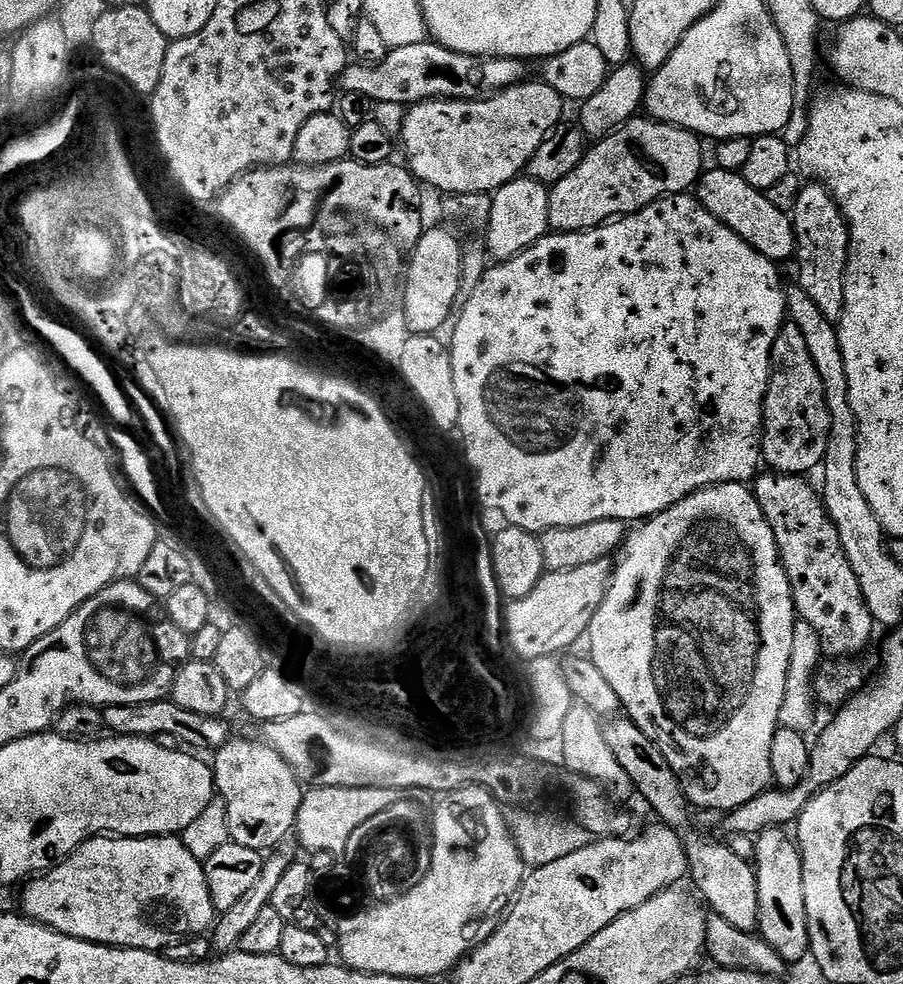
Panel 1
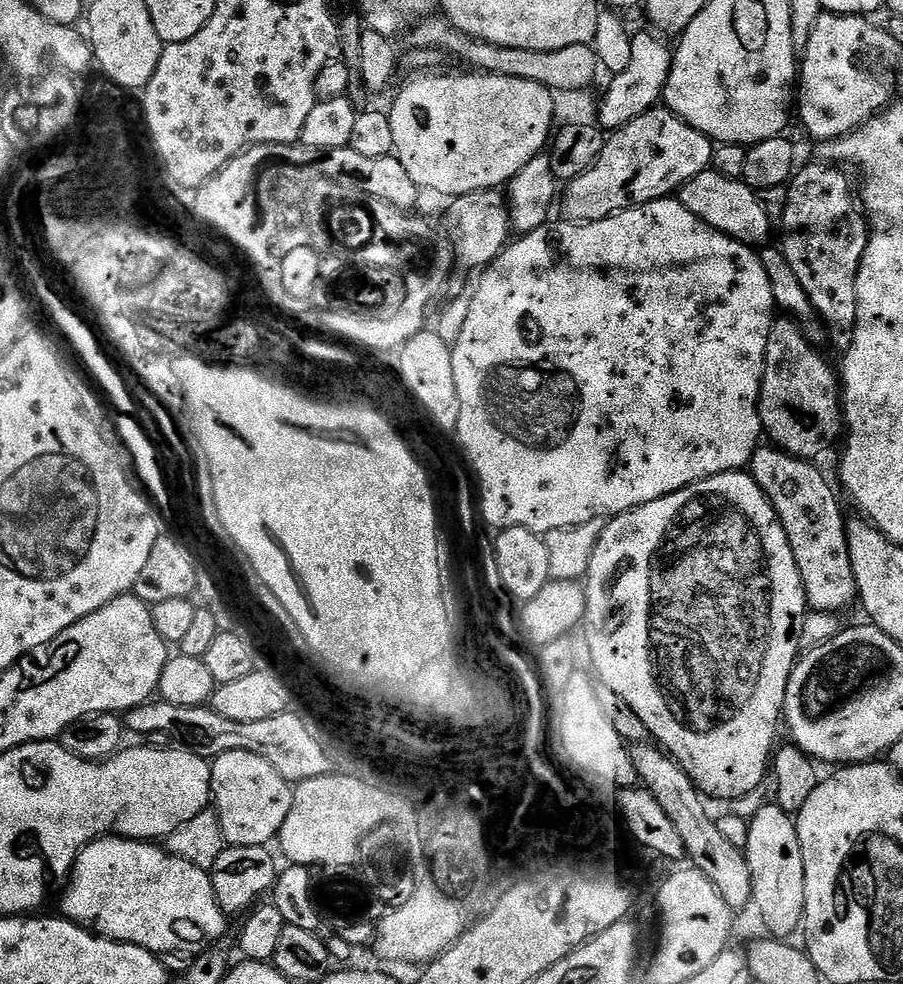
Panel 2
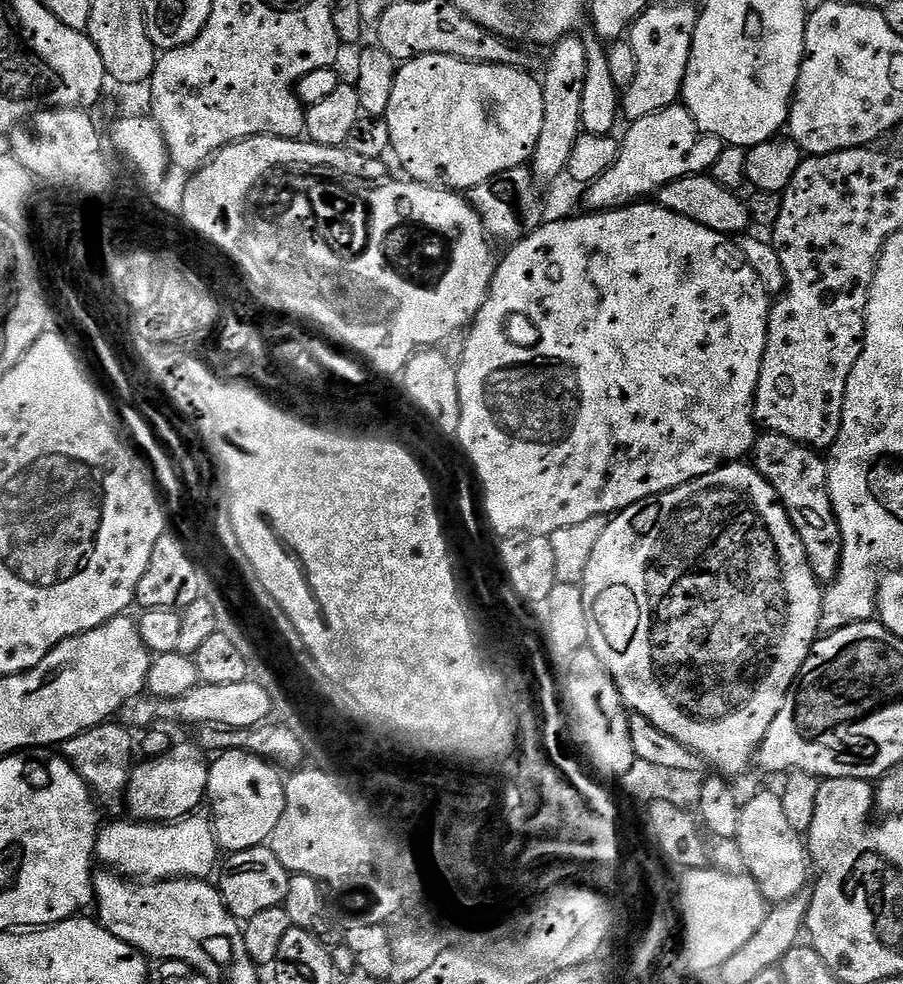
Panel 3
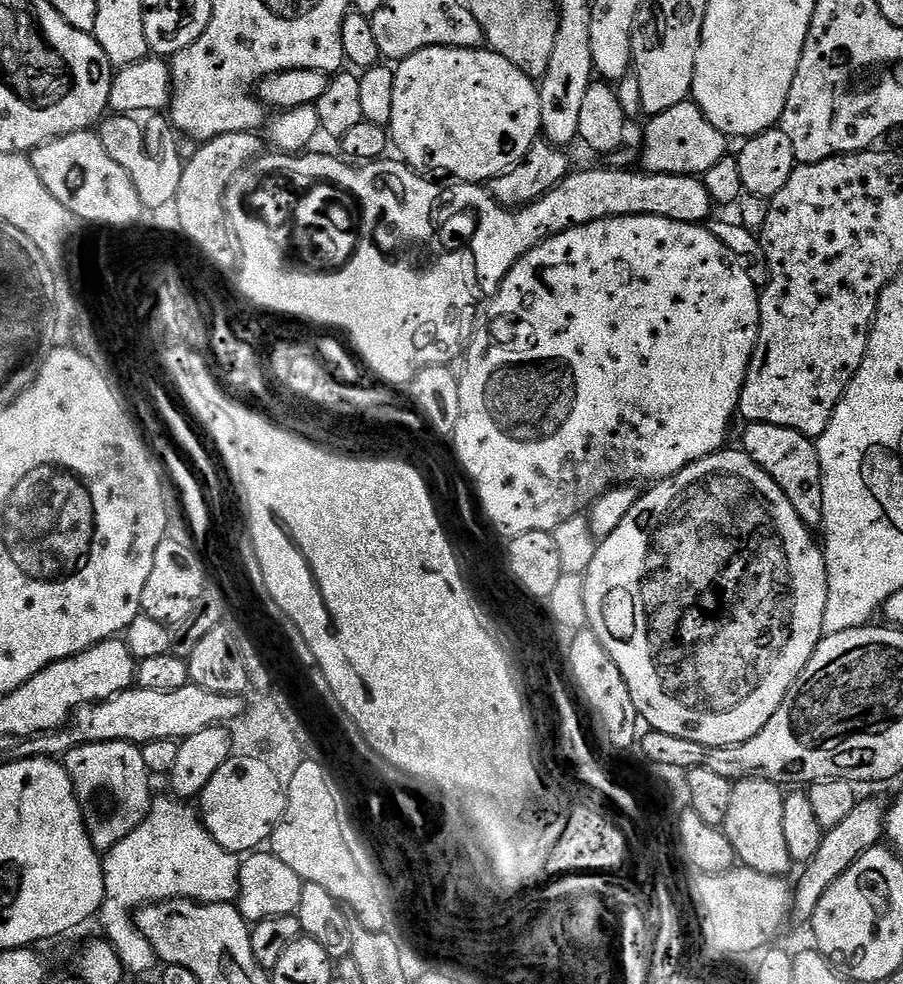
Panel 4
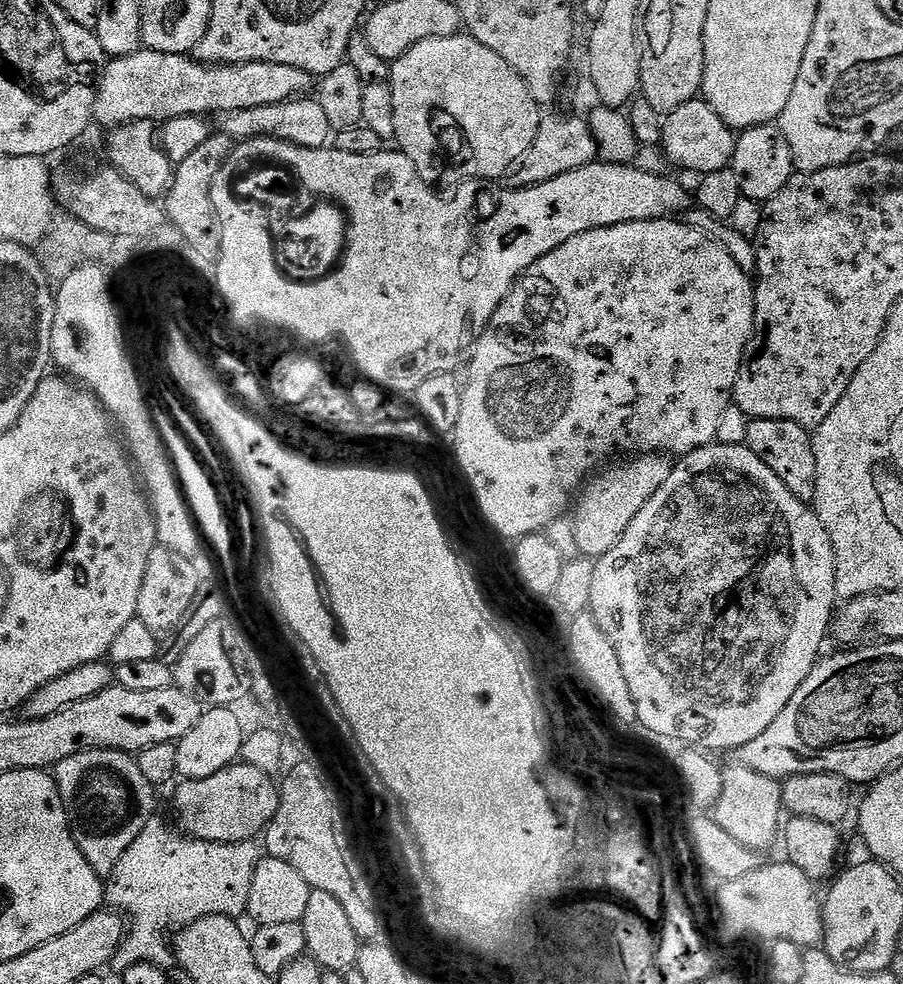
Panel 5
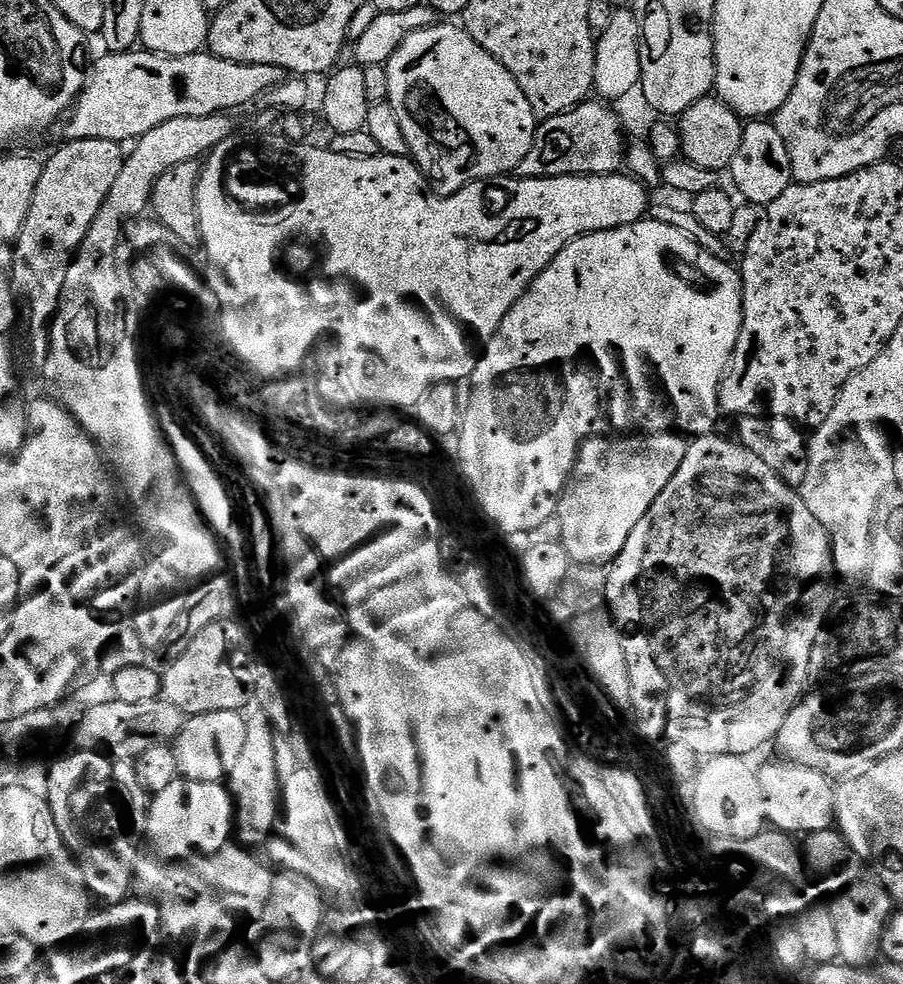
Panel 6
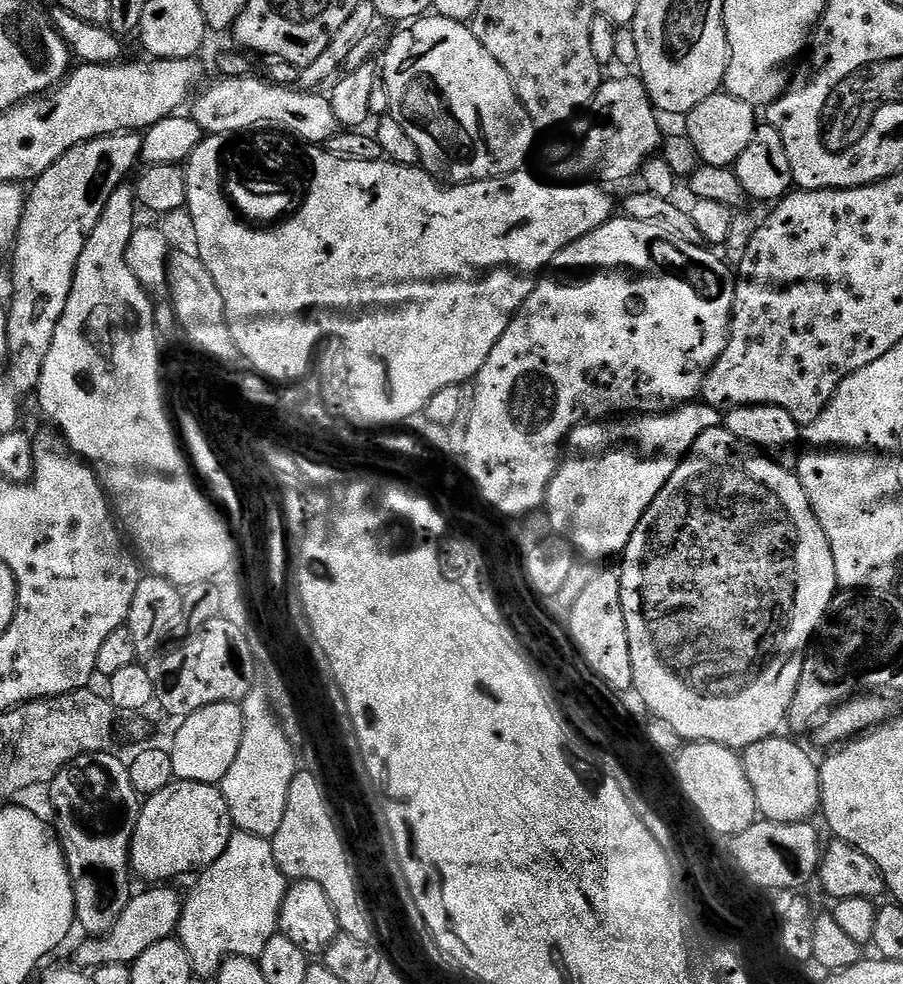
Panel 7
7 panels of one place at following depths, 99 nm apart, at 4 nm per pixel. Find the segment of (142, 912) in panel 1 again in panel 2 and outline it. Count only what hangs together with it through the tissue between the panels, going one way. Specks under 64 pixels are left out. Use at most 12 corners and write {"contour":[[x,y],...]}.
{"contour":[[115,834],[78,854],[63,919],[157,954],[229,921],[211,875]]}

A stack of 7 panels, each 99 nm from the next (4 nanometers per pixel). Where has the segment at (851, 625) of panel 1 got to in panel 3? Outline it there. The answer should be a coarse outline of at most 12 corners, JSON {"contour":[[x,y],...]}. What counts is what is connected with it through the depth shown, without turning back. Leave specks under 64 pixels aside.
{"contour":[[777,432],[750,460],[780,495],[816,579],[840,565],[827,459]]}

